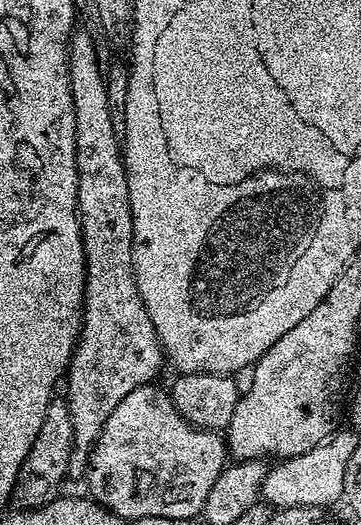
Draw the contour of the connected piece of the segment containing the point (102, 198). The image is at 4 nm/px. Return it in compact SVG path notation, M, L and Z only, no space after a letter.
M77 29L68 39L68 79L74 102L74 140L76 141L76 216L80 219L80 240L84 246L84 305L80 320L80 336L68 362L69 420L72 425L72 455L68 461L69 475L85 477L92 447L103 430L107 418L134 388L153 381L165 365L152 321L136 288L132 271L132 209L128 203L128 178L124 174L124 156L107 108L107 84L96 46L86 31Z

